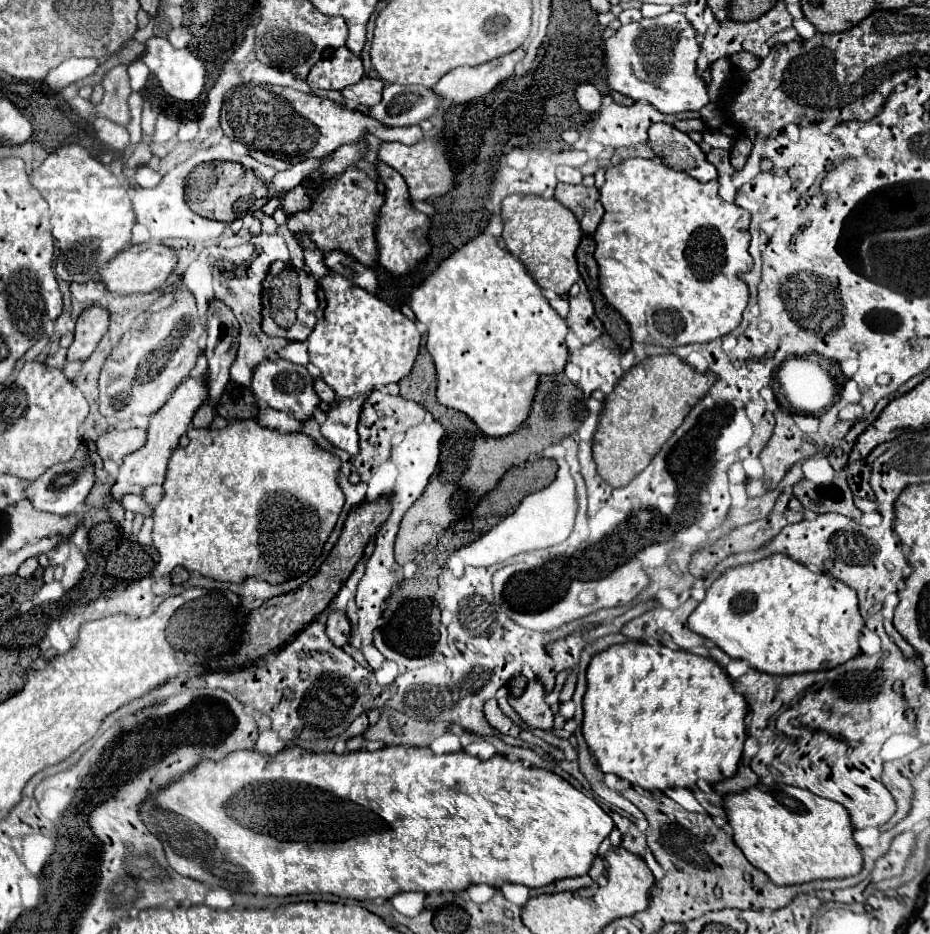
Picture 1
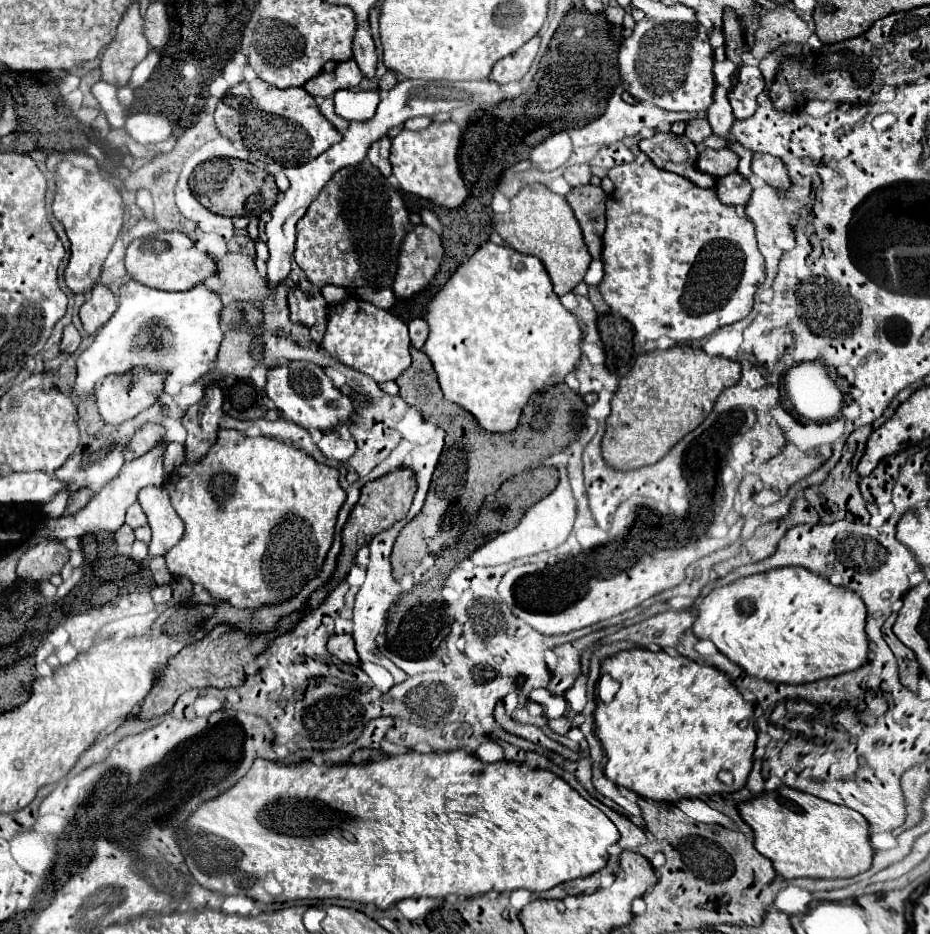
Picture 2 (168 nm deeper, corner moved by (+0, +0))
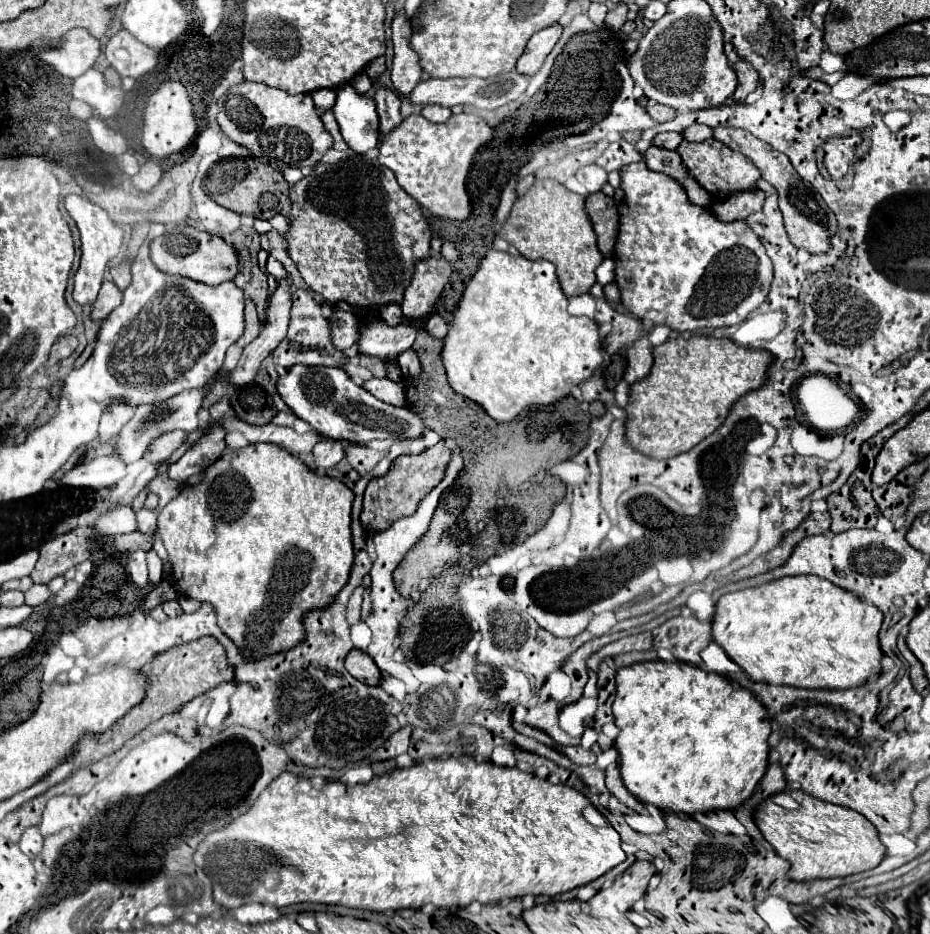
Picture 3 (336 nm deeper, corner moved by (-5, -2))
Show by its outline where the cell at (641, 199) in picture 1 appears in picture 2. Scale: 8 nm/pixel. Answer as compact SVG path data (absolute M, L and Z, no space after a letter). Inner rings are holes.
M638 159L632 163L624 163L618 167L612 167L608 171L608 177L614 183L614 193L608 195L606 199L606 231L604 231L604 251L602 251L602 261L604 261L604 281L600 283L600 293L606 301L606 305L620 313L626 321L632 323L634 327L634 349L640 349L646 341L656 341L660 337L670 337L676 343L680 341L690 341L690 339L702 339L710 333L714 333L716 329L736 323L740 319L744 319L752 305L754 305L754 293L758 289L758 285L766 279L766 267L764 267L764 257L756 247L756 235L754 235L754 223L748 217L738 217L734 207L722 205L716 197L714 189L700 189L696 185L692 185L688 179L682 179L674 173L662 171L658 167L654 167L650 163L650 159Z

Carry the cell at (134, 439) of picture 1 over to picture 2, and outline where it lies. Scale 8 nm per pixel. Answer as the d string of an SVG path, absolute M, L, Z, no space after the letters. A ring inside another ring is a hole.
M148 423L144 425L140 431L136 431L136 435L132 437L132 441L126 445L124 449L124 457L126 461L134 461L136 457L142 457L146 451L150 451L158 441L162 441L166 435L166 429L162 425L156 423Z

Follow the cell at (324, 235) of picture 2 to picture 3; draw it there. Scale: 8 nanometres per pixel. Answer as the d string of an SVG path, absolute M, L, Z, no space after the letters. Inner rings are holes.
M347 151L345 159L341 159L339 163L333 163L333 165L319 165L309 177L301 179L297 185L295 185L295 193L297 193L297 199L291 207L291 213L289 213L289 219L291 219L291 229L287 231L285 239L287 239L287 253L289 257L295 261L303 281L307 283L309 289L317 291L323 299L335 303L335 301L347 301L355 307L377 307L377 305L383 305L383 303L401 303L403 299L403 291L405 287L409 285L411 281L411 275L413 275L413 269L415 269L415 263L419 259L425 259L429 257L429 241L431 241L431 229L425 221L425 215L421 213L421 207L419 203L409 197L395 181L393 173L389 169L385 169L383 165L379 165L377 161L377 151L369 151L365 155L361 153L355 153L355 151Z

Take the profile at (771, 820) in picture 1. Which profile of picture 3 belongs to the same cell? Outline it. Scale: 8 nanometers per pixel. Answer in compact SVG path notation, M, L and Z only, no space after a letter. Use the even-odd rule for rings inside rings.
M803 791L791 793L799 803L799 809L789 811L765 799L755 809L755 825L763 837L771 843L773 851L789 861L789 879L809 881L809 879L829 879L829 877L849 877L855 873L869 871L881 863L885 857L885 847L879 841L875 825L861 813L851 811L841 805L819 801Z

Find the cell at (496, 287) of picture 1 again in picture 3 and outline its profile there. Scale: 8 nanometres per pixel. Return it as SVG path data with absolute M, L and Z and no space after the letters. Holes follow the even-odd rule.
M489 249L487 255L481 259L479 269L475 271L475 275L471 277L471 281L467 283L457 309L453 311L453 321L451 321L451 329L447 333L447 337L443 339L443 351L441 351L441 359L443 365L447 369L447 381L451 385L451 389L471 401L475 401L477 405L481 405L491 419L499 421L499 423L509 423L513 421L525 407L529 405L549 405L555 403L557 399L563 399L569 395L573 385L579 385L581 381L589 379L593 375L593 371L603 363L603 355L601 355L601 335L599 335L599 325L591 319L591 317L575 317L567 313L567 297L563 295L559 281L555 277L555 265L549 261L529 261L521 255L513 257L509 253L497 251L497 249Z

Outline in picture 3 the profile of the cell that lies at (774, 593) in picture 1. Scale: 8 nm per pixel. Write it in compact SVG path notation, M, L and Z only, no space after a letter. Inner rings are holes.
M793 575L721 595L715 605L711 635L751 681L803 689L849 689L863 685L869 675L881 671L883 653L877 639L881 621L883 613L875 605L863 603L831 581L815 575Z

